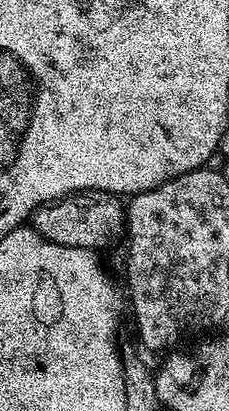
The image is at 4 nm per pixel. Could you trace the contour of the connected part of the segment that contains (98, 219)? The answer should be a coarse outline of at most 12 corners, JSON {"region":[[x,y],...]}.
{"region":[[78,191],[32,212],[46,241],[98,249],[126,227],[111,191]]}

